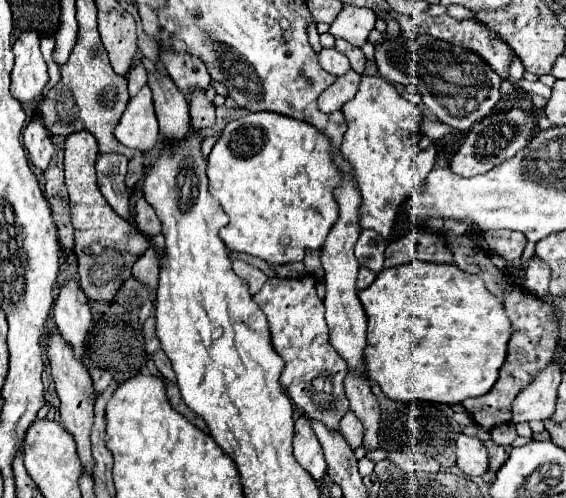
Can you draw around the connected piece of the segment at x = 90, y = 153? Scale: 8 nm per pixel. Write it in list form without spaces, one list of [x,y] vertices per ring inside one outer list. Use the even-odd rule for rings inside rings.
[[[80,130],[74,132],[66,138],[66,148],[64,148],[64,168],[66,168],[66,188],[68,188],[68,196],[70,196],[70,212],[72,212],[72,226],[74,226],[74,254],[78,258],[78,274],[80,274],[80,288],[84,290],[84,294],[90,300],[102,300],[102,302],[110,302],[114,300],[114,296],[118,294],[120,286],[126,282],[126,278],[130,278],[132,266],[134,262],[150,248],[150,242],[146,236],[140,236],[140,232],[128,224],[126,220],[122,220],[112,208],[110,204],[106,204],[106,198],[98,192],[98,184],[96,184],[96,172],[94,172],[94,164],[98,158],[98,144],[94,140],[94,136],[88,130]]]

